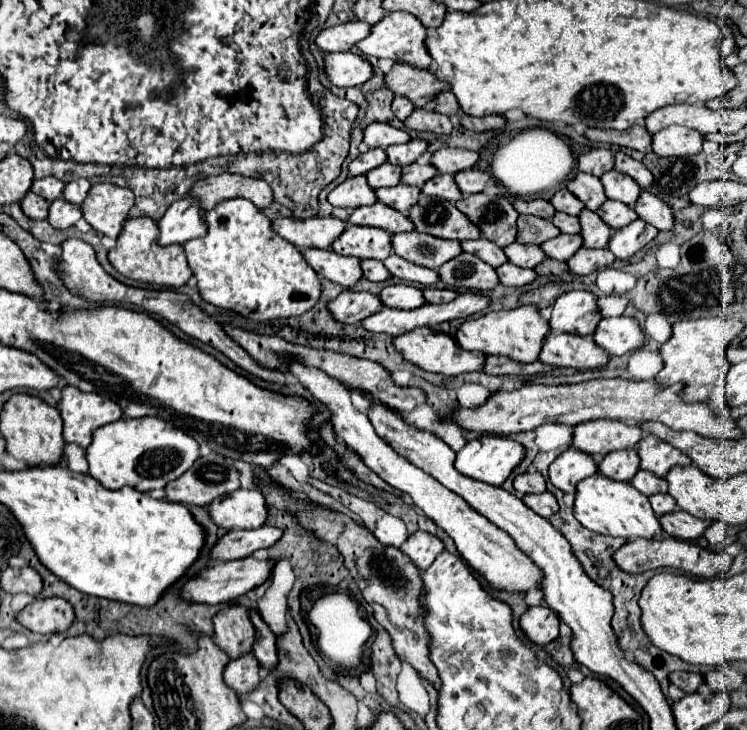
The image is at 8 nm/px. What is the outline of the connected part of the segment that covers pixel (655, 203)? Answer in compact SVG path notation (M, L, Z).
M643 190L639 194L635 212L639 214L639 218L643 218L645 222L653 224L657 230L673 230L675 224L675 216L669 208L667 202L663 202L659 196Z

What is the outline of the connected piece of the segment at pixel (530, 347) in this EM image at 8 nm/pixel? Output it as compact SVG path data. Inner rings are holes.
M519 306L515 310L487 312L479 318L469 318L459 326L455 336L463 350L479 350L483 354L507 356L515 362L527 364L527 362L537 360L547 332L549 332L549 324L547 324L547 320L543 320L539 316L539 310L535 306Z

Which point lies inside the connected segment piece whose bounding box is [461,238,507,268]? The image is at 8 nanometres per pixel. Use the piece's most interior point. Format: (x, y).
(486, 250)

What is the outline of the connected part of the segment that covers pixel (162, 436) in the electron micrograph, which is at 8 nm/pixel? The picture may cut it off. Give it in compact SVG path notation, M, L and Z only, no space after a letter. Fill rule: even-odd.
M147 416L137 420L119 418L93 432L93 442L87 448L89 476L105 488L131 486L139 492L161 490L167 482L179 478L199 458L199 444L185 432L169 426L159 418Z

